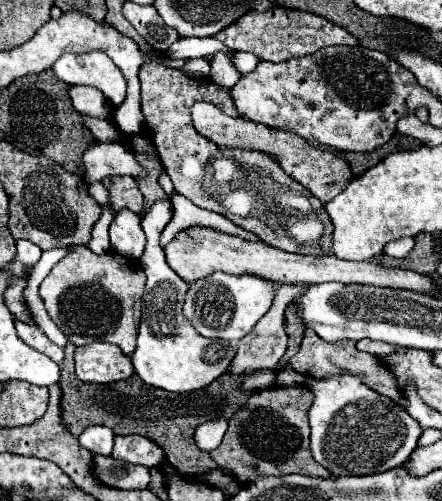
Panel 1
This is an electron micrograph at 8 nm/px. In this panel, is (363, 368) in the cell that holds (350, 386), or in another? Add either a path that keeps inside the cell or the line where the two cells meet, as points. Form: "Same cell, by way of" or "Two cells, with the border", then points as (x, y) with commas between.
Two cells, with the border (312, 377), (325, 378), (326, 376), (348, 373), (358, 377), (361, 383), (365, 383), (373, 391), (377, 391), (377, 393), (390, 399)

